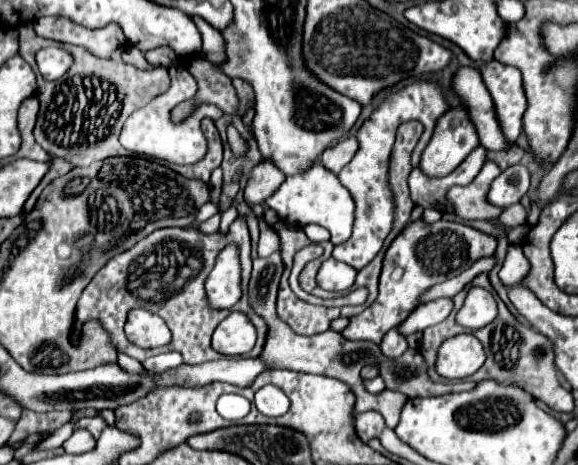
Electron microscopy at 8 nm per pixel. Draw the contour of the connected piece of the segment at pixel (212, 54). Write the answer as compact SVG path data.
M192 17L192 21L196 23L200 35L202 35L202 55L208 57L208 61L222 61L222 37L216 29L212 29L212 25L208 25L206 21L202 21L200 17Z

